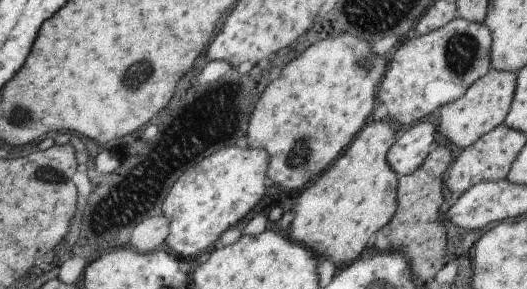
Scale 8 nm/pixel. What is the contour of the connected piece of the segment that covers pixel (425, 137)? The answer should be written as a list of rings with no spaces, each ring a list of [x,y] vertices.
[[[425,120],[415,122],[394,140],[385,155],[386,163],[395,174],[411,174],[429,155],[434,146],[435,127]]]

